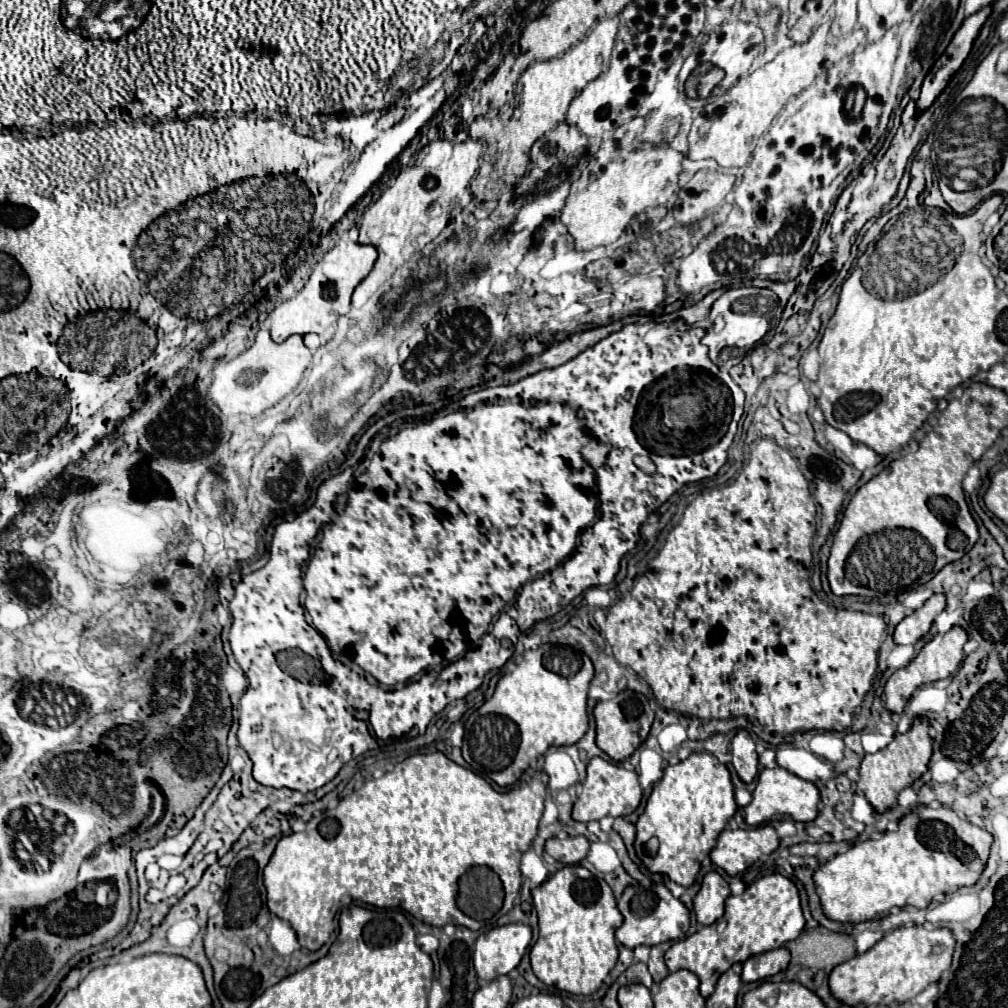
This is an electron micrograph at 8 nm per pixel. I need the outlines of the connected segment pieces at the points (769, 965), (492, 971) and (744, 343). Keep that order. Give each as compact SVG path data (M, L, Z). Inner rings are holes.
M774 949L774 951L754 955L742 965L742 981L754 983L754 981L772 977L772 975L784 971L788 967L788 961L790 961L788 949Z
M504 925L480 935L474 949L474 969L480 979L490 983L498 975L508 975L518 967L532 941L528 925Z
M760 287L728 289L728 291L712 305L712 311L710 311L710 317L708 317L710 323L712 323L712 327L708 329L706 337L702 339L702 343L710 349L710 359L712 359L714 363L720 363L718 355L720 355L720 351L722 351L724 347L736 347L736 349L744 349L744 351L756 347L762 339L766 339L770 333L776 331L776 327L778 327L778 323L780 323L780 319L782 319L782 311L784 311L784 307L780 305L778 295L776 295L772 289L760 289Z

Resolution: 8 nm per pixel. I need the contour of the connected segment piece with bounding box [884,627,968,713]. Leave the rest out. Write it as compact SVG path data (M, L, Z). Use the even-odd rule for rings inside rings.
M952 627L948 633L944 635L934 635L922 649L920 653L902 669L894 671L890 675L890 679L884 685L884 693L886 693L886 709L892 713L902 713L904 705L908 703L910 695L914 693L916 687L924 685L924 683L932 683L938 679L946 679L948 675L954 675L960 667L962 661L962 647L968 641L968 635L962 627Z

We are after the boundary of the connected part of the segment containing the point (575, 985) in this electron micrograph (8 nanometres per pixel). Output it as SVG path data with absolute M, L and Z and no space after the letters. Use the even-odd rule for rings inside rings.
M570 865L532 889L532 899L540 927L538 941L530 951L534 975L560 991L574 995L594 993L618 959L614 933L622 925L622 915L616 909L612 889L586 867Z

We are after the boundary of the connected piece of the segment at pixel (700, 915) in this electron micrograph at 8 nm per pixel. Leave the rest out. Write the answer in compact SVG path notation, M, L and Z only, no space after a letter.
M710 871L694 897L696 921L700 925L716 923L724 915L724 901L728 895L730 895L728 883L716 871Z

